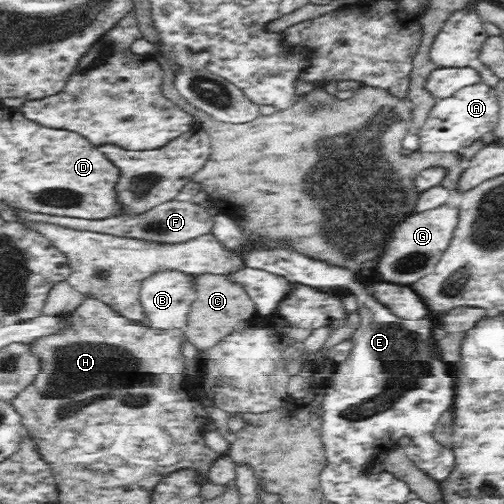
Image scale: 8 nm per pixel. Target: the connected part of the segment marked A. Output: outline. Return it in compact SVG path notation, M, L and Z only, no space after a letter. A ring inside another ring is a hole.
M473 84L457 90L452 96L438 99L427 113L424 125L419 129L419 149L422 152L456 152L478 141L486 132L493 132L499 118L499 102L496 91L482 84Z

